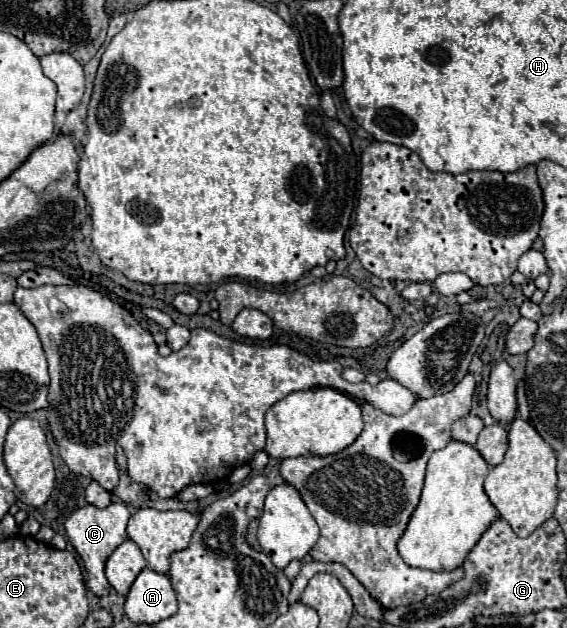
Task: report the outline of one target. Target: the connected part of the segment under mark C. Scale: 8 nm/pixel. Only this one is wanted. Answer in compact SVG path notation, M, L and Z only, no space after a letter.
M117 501L117 503L111 503L103 509L99 509L95 505L85 505L85 507L77 509L65 521L67 537L69 537L71 545L75 547L75 551L79 553L79 557L83 559L83 565L85 565L85 571L87 571L87 587L95 595L107 595L107 591L109 591L109 581L105 577L105 561L123 541L127 541L125 527L127 527L129 515L131 513L129 513L127 505Z

